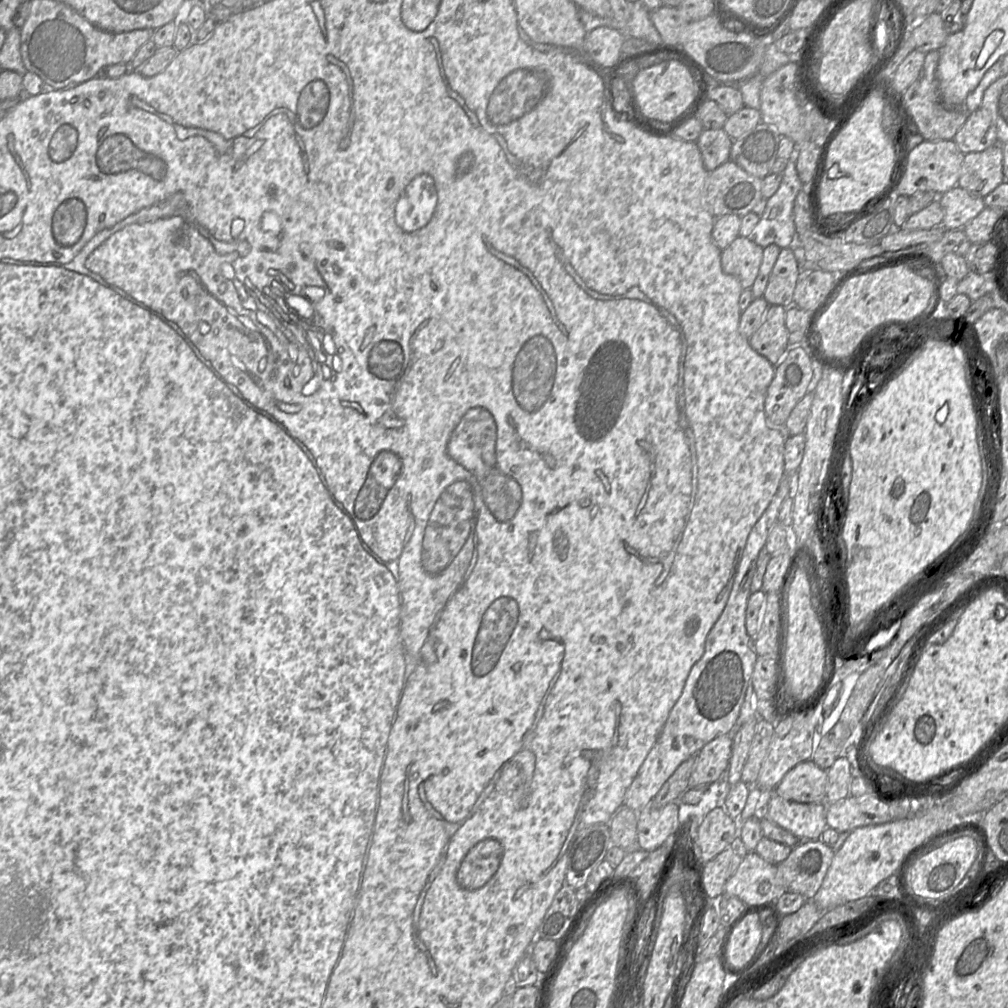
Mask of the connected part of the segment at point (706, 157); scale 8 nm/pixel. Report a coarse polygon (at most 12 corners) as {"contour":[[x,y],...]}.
{"contour":[[722,129],[696,140],[708,172],[730,159],[733,140]]}

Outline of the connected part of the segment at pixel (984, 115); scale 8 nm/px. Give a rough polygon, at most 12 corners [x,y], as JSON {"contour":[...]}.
{"contour":[[969,115],[953,141],[963,154],[1000,145],[991,115]]}

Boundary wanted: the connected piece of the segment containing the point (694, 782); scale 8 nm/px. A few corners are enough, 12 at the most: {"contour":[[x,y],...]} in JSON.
{"contour":[[717,736],[696,755],[689,788],[716,781],[728,767],[732,739]]}

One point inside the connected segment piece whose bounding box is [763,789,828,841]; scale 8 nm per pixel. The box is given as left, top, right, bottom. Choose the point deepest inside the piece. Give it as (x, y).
(807, 821)

